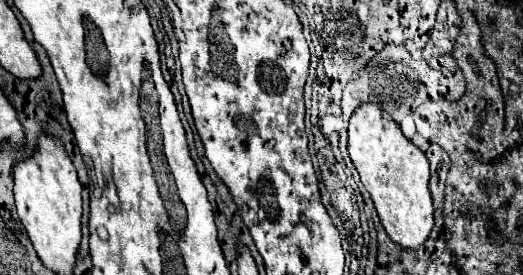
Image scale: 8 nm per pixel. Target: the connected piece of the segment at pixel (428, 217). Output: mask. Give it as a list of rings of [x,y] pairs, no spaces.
[[[361,104],[349,120],[349,156],[373,198],[379,220],[389,238],[411,250],[419,250],[433,228],[433,204],[429,192],[429,162],[425,154],[409,142],[397,122],[373,104]]]

